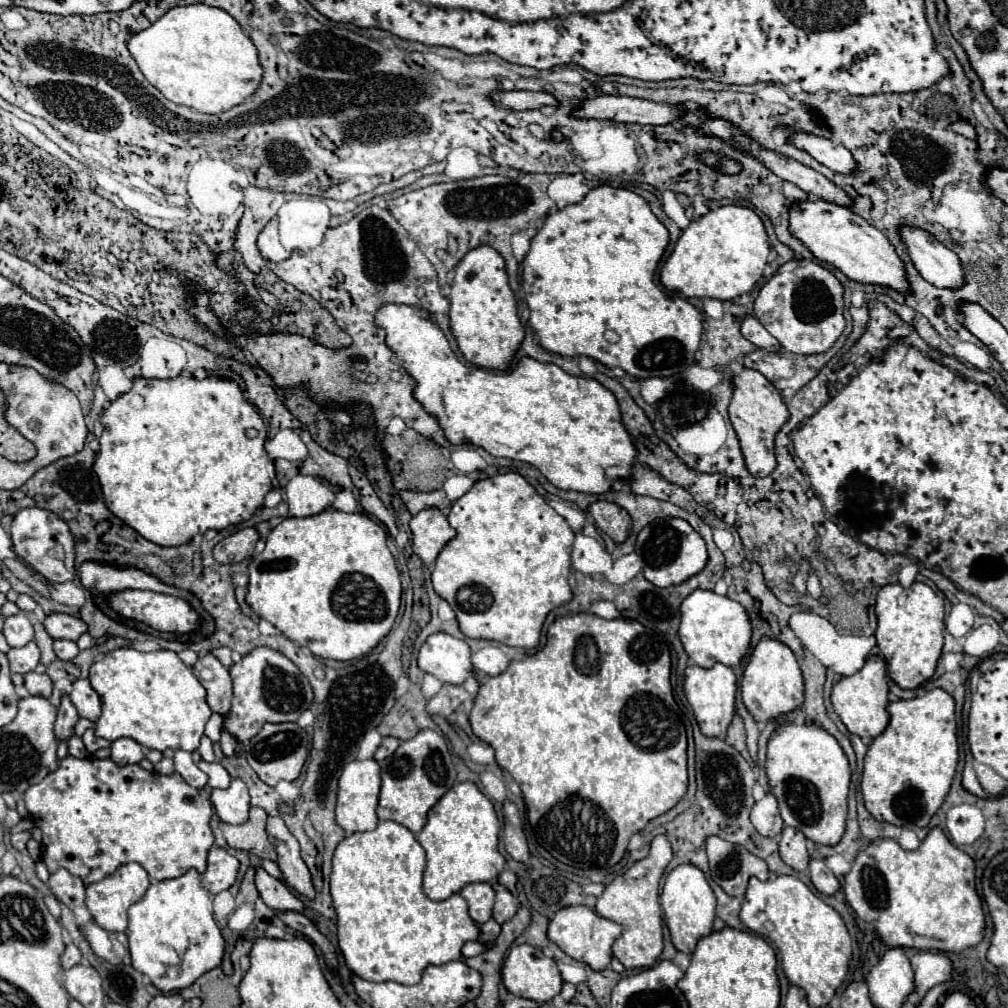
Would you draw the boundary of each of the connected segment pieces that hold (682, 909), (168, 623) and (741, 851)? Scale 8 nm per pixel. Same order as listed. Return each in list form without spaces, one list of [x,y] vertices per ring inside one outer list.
[[[681,864],[669,872],[661,892],[661,908],[663,908],[665,924],[671,934],[671,942],[679,952],[691,954],[697,946],[697,940],[713,930],[715,904],[717,904],[715,894],[707,884],[705,874],[699,868],[695,868],[693,864]]]
[[[125,590],[111,596],[111,608],[121,616],[149,624],[159,632],[193,632],[199,626],[197,612],[177,596],[147,590]]]
[[[719,836],[707,838],[707,858],[711,878],[733,898],[743,898],[751,876],[767,880],[767,862],[751,854],[739,844],[731,844]]]

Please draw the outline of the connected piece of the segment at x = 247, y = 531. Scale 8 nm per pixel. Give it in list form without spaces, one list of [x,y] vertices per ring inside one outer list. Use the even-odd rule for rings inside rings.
[[[243,528],[227,538],[223,538],[215,550],[213,556],[221,564],[231,564],[231,562],[241,562],[245,560],[253,550],[259,540],[259,532],[255,528]]]

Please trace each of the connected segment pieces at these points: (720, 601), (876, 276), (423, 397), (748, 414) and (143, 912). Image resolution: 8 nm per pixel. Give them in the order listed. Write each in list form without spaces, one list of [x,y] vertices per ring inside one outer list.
[[[695,590],[681,604],[679,638],[693,664],[711,668],[713,662],[721,662],[735,668],[751,648],[751,622],[739,602],[711,590]]]
[[[821,198],[795,202],[789,210],[789,230],[815,258],[833,264],[847,278],[863,284],[881,284],[891,286],[899,292],[907,292],[905,268],[891,242],[885,238],[883,232],[879,232],[847,206],[835,206],[833,202],[823,202]]]
[[[387,304],[379,308],[375,322],[385,328],[387,346],[417,380],[415,398],[439,420],[445,436],[453,444],[473,444],[481,446],[491,456],[527,462],[561,490],[605,494],[613,490],[615,480],[631,482],[635,442],[631,442],[631,434],[627,434],[627,428],[623,426],[615,396],[593,378],[571,376],[555,364],[541,364],[533,358],[521,358],[511,372],[491,372],[467,366],[459,362],[439,326],[427,318],[427,312],[405,304]]]
[[[743,370],[741,374],[735,374],[733,380],[733,396],[729,402],[729,418],[735,428],[735,434],[741,444],[741,452],[745,458],[745,466],[751,476],[763,478],[773,472],[775,468],[775,456],[773,456],[773,440],[777,430],[787,422],[789,412],[787,406],[779,394],[779,390],[757,370]]]
[[[197,870],[179,878],[153,882],[145,896],[129,908],[129,952],[133,968],[149,976],[161,992],[191,986],[201,974],[217,968],[225,952],[225,940],[213,920],[211,894],[203,890]]]

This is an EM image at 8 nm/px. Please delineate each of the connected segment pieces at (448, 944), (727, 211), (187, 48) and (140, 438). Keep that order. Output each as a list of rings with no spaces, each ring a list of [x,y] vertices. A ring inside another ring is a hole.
[[[393,820],[379,822],[371,832],[355,832],[337,846],[330,875],[330,893],[337,912],[337,938],[347,968],[359,978],[369,982],[393,980],[399,984],[417,984],[427,966],[459,960],[463,944],[481,936],[479,924],[471,920],[461,894],[453,894],[441,902],[425,896],[421,888],[423,866],[425,850],[415,834]]]
[[[721,206],[691,220],[661,268],[661,284],[685,298],[733,300],[749,292],[767,266],[769,244],[761,218],[745,206]]]
[[[191,4],[177,6],[157,18],[149,28],[135,34],[129,42],[129,52],[137,60],[145,78],[161,90],[161,94],[181,106],[195,108],[205,114],[221,114],[245,102],[245,98],[253,96],[263,78],[263,68],[259,66],[259,52],[251,42],[249,34],[241,28],[241,24],[229,16],[221,8],[213,8],[207,4]]]
[[[193,376],[169,380],[135,378],[133,388],[113,400],[103,412],[101,424],[101,448],[93,470],[99,478],[105,506],[143,538],[159,546],[183,546],[195,534],[203,534],[209,528],[221,530],[249,520],[273,488],[275,462],[263,448],[267,428],[257,408],[245,400],[239,384],[233,380],[221,380],[217,376],[203,380]],[[249,428],[255,428],[259,434],[249,438]]]

